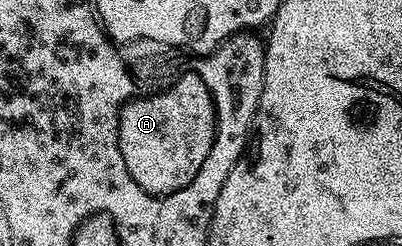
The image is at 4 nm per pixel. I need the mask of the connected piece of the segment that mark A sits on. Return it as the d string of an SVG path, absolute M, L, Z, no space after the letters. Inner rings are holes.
M198 72L192 74L183 74L175 83L168 85L166 88L158 92L149 93L143 102L135 102L127 107L126 114L123 115L123 127L119 135L119 147L121 148L121 156L125 168L129 169L131 160L135 160L135 150L131 150L131 146L141 148L141 152L151 152L155 156L151 156L151 160L147 164L157 166L159 172L155 172L155 178L159 180L151 180L145 184L151 184L155 188L155 196L159 196L159 188L169 188L169 194L177 192L181 188L191 182L193 176L197 176L197 172L203 164L205 164L205 156L209 154L209 147L205 146L205 140L209 144L213 144L217 131L217 102L213 97L210 88L205 84L205 80L201 78ZM181 116L201 116L201 126L173 126L173 118L181 118ZM191 130L199 130L209 132L209 136L201 136L201 140L187 136L193 134ZM163 138L171 138L171 140L163 140ZM165 142L185 142L183 146L167 146ZM177 150L177 154L175 154Z

